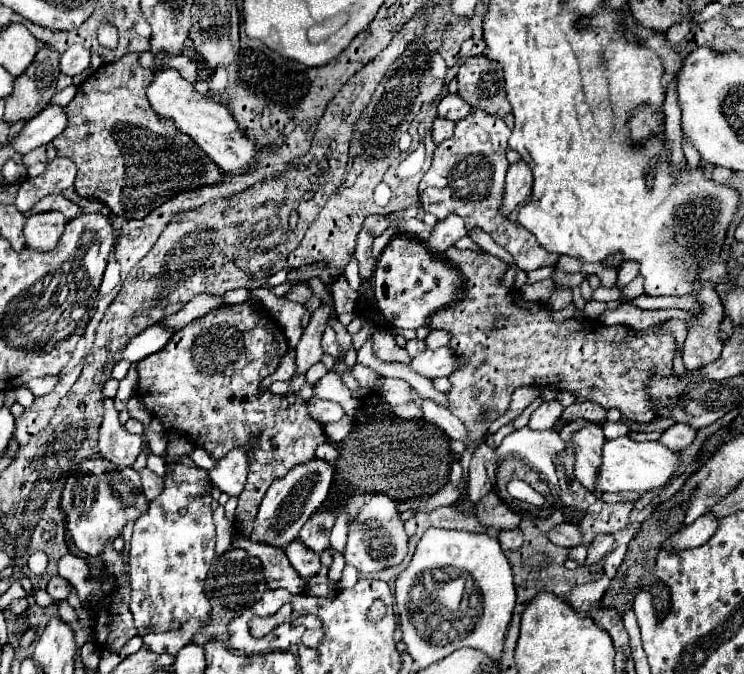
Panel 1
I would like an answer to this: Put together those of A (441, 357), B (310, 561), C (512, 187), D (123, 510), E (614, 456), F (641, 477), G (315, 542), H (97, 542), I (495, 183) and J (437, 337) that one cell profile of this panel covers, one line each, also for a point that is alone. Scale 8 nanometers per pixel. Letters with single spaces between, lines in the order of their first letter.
A
B
C
D H
E F
G
I
J

